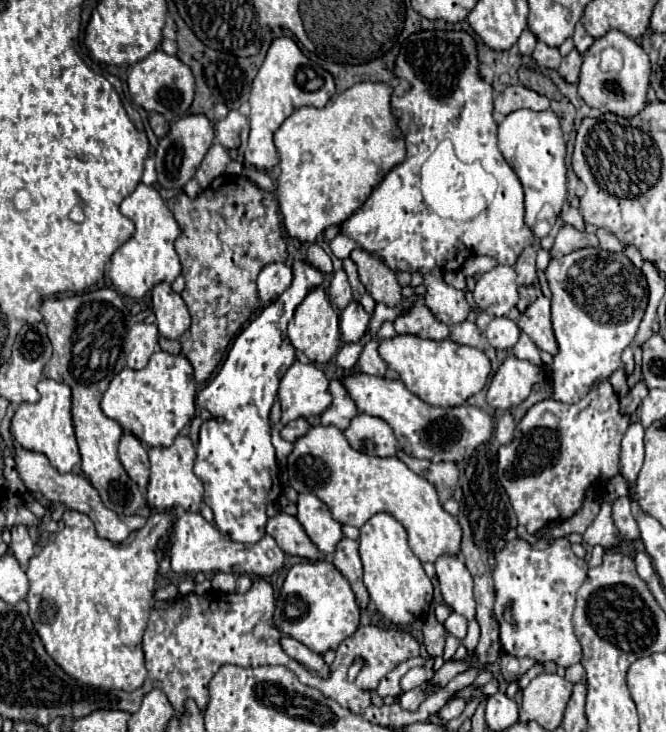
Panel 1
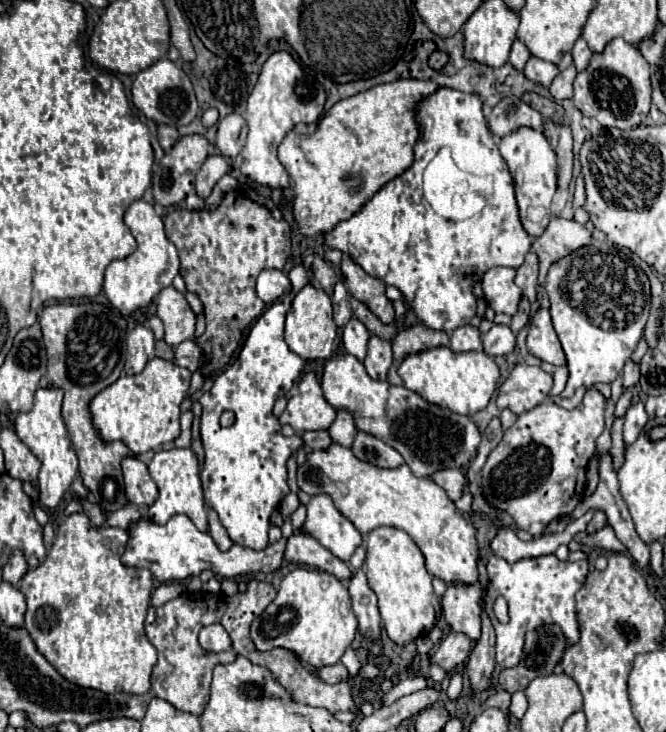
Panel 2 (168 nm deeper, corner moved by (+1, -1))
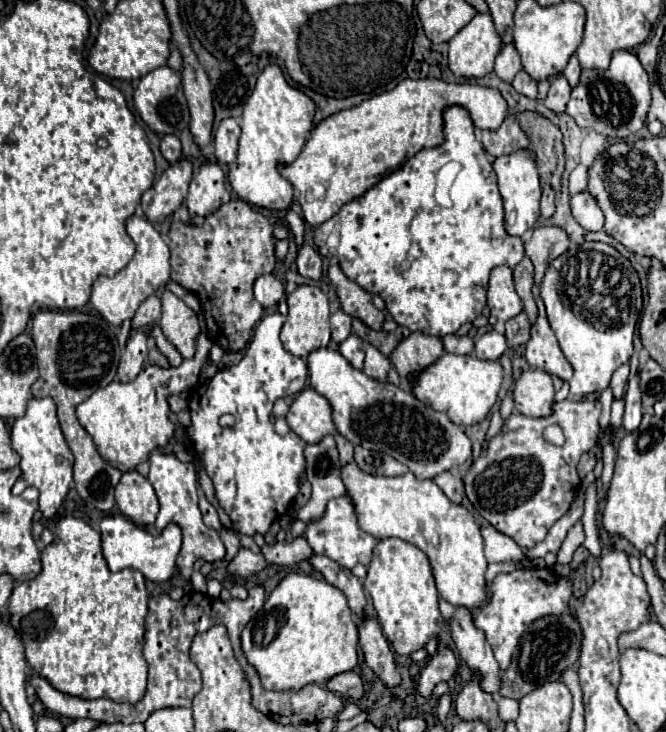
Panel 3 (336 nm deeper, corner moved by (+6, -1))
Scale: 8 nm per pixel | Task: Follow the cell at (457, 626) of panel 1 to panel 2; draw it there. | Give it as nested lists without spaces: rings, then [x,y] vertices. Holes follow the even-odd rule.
[[[450,632],[440,642],[440,646],[430,654],[430,664],[438,664],[446,672],[452,672],[468,660],[470,650],[472,650],[472,642],[466,636],[462,636],[460,632]]]

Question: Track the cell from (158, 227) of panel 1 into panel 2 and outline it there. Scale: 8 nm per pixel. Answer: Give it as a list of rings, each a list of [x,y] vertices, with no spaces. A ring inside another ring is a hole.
[[[138,200],[130,204],[130,208],[124,214],[124,222],[130,228],[132,236],[138,242],[136,252],[132,252],[124,260],[114,260],[104,274],[104,294],[110,300],[110,304],[122,314],[128,316],[138,308],[144,308],[152,302],[152,298],[166,286],[172,284],[172,278],[180,270],[178,262],[178,250],[176,246],[166,238],[162,218],[156,214],[154,206]]]

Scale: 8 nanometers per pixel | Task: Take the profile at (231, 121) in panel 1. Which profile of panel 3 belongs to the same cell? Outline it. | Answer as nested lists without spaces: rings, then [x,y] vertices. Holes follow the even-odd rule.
[[[225,118],[221,120],[215,136],[213,136],[213,146],[215,146],[215,158],[219,164],[231,164],[237,158],[239,134],[239,122],[235,118]]]

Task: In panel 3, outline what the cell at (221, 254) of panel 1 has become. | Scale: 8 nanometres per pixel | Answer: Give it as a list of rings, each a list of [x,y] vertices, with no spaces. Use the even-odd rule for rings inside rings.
[[[235,198],[209,214],[203,226],[173,220],[167,236],[173,268],[171,280],[199,298],[209,338],[227,352],[243,350],[251,330],[263,316],[263,306],[253,298],[253,282],[277,266],[273,226],[249,202]]]

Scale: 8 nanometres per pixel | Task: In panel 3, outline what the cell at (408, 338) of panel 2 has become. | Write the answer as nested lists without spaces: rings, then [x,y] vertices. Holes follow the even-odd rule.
[[[413,332],[411,336],[403,338],[391,352],[391,362],[399,376],[405,380],[411,374],[433,364],[441,354],[443,354],[441,338]]]

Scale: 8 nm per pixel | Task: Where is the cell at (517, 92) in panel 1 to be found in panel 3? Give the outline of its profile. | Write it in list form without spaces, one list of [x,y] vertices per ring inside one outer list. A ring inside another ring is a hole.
[[[509,114],[497,130],[481,130],[481,144],[489,156],[497,158],[519,148],[527,148],[531,142],[517,122],[517,116]]]

